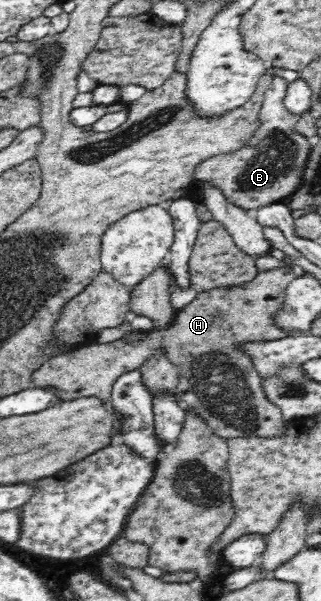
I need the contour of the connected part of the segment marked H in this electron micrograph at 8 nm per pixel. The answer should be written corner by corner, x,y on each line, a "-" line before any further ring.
285,257
284,266
258,275
242,285
212,288
199,293
187,306
176,313
173,324
167,329
151,330
140,341
127,343
118,339
109,343
91,342
79,349
69,350
65,354
57,354
45,361
32,374
31,387
55,387
57,401
68,401
79,397
93,396
101,399
103,403
111,400
112,386
122,374
138,370
150,356
157,351
163,351
169,360
178,368
179,382
177,383
176,396
185,408
197,411
198,415
210,427
213,434
221,438
247,438
260,436
261,438
277,438
283,436
288,421
284,418
281,409
275,406
264,393
262,380
251,363
251,357
237,349
241,342
261,342
261,340
279,340
288,334
274,325
272,318
284,303
284,294
287,286
297,276
293,273
291,265
293,259

